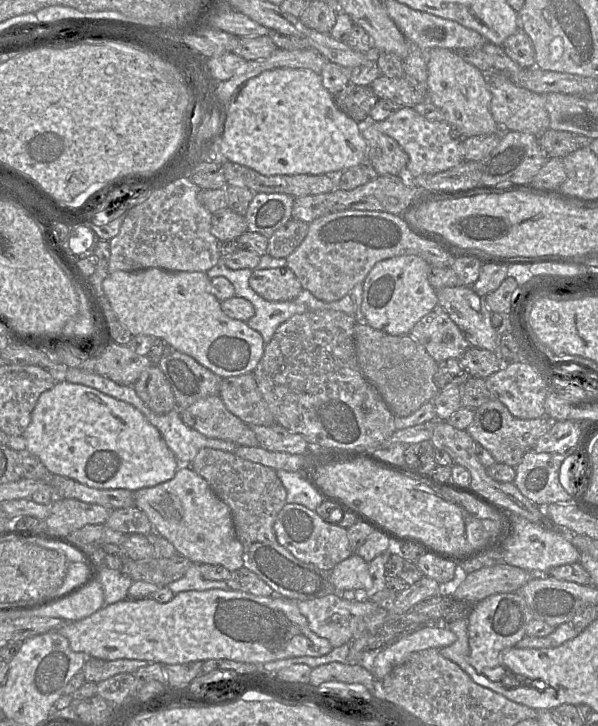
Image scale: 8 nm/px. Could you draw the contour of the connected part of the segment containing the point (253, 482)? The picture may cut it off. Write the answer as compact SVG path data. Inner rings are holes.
M202 448L191 463L192 470L207 481L213 492L225 502L232 513L236 536L243 546L243 567L256 574L277 594L291 600L312 600L337 593L330 580L330 571L323 571L312 564L296 559L281 546L274 532L277 515L286 504L287 492L276 470L244 460L234 453Z

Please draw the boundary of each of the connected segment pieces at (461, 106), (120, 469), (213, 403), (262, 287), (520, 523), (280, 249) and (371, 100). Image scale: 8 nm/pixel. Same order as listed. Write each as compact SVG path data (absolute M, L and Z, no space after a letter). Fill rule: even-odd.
M432 48L427 51L428 99L446 116L446 121L456 126L464 136L490 135L501 127L490 111L492 94L487 76L474 65L466 62L453 50Z
M67 381L57 382L39 396L31 421L22 436L27 451L37 456L51 473L71 478L91 488L127 489L134 492L173 479L180 467L160 432L138 409L94 388Z
M219 396L200 399L178 411L184 424L208 438L230 441L238 446L259 447L250 426L233 415Z
M287 265L279 268L252 270L249 286L259 296L271 302L294 300L303 289Z
M512 516L512 520L512 536L500 548L504 563L534 575L546 575L553 567L579 562L580 551L561 534L519 516Z
M291 218L268 238L267 253L273 258L287 258L304 240L309 224Z
M351 81L344 85L340 91L332 95L335 105L359 124L365 124L370 120L370 112L379 99L370 86L356 85Z

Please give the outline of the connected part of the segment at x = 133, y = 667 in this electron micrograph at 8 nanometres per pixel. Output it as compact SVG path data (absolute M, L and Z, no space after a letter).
M91 657L83 666L81 672L83 673L86 682L101 682L105 679L108 679L109 677L112 677L119 673L134 673L141 667L146 667L150 663L156 663L156 662L148 662L146 660L135 660L135 659L117 659L117 660L104 660L100 658L93 658Z

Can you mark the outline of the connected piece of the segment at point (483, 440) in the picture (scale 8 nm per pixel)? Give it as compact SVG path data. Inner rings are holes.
M491 398L475 409L474 419L466 431L475 442L489 451L496 463L516 467L525 453L533 449L536 441L551 429L552 423L548 417L519 419L504 404Z

